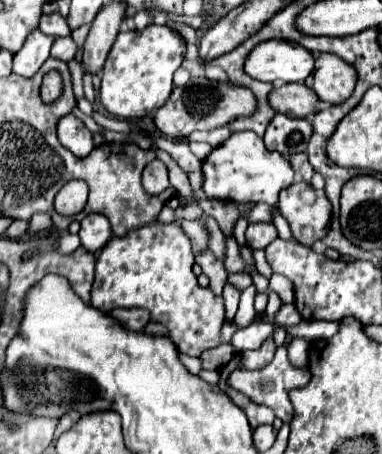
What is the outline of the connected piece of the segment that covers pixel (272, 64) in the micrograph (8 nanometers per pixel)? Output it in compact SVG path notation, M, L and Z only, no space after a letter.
M270 39L258 43L246 57L244 71L266 83L298 83L314 69L314 57L298 43L284 39Z

